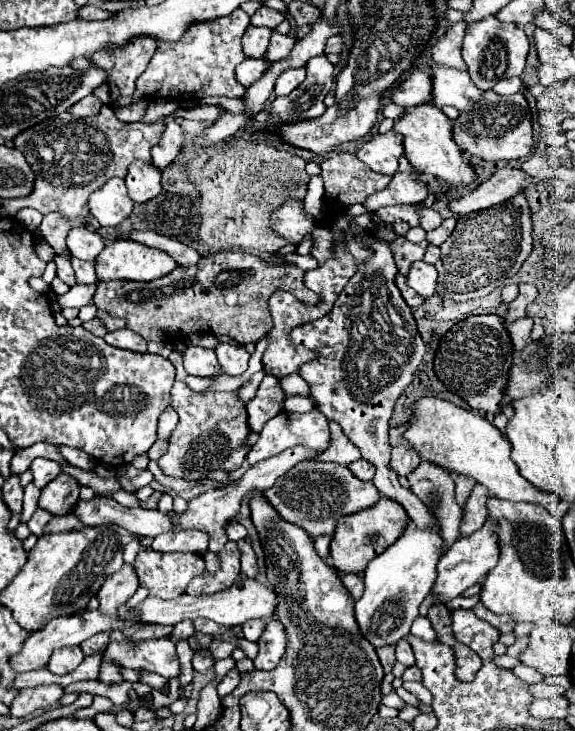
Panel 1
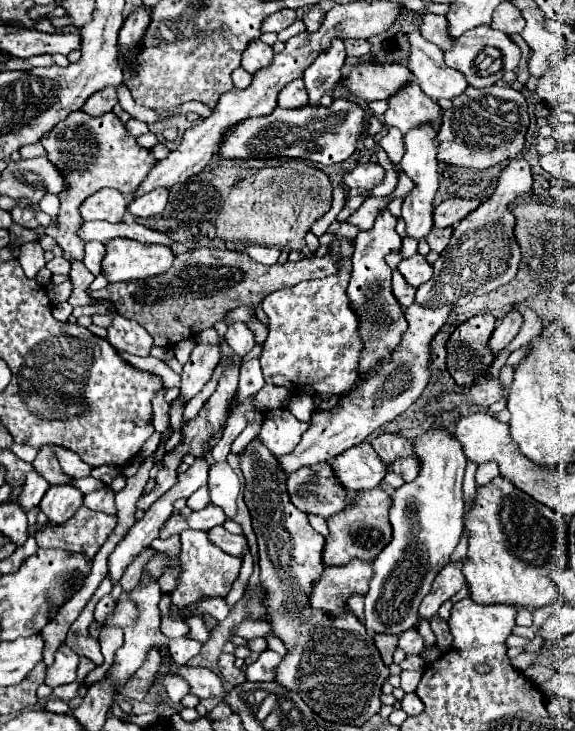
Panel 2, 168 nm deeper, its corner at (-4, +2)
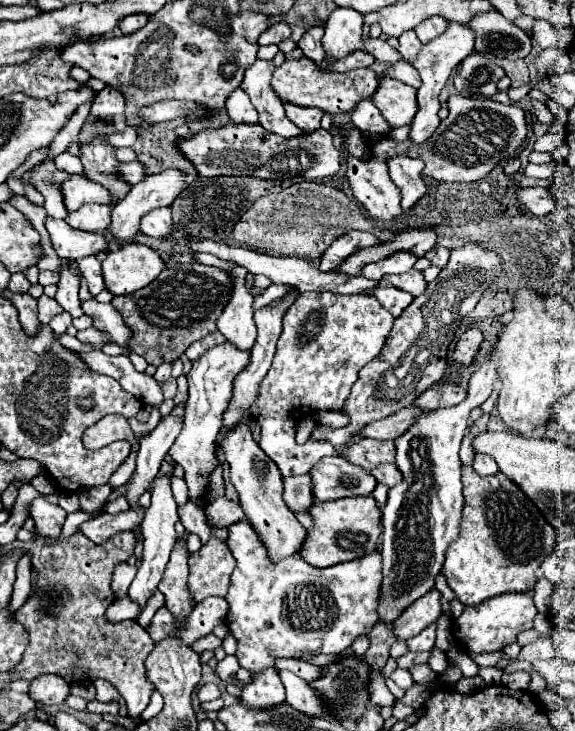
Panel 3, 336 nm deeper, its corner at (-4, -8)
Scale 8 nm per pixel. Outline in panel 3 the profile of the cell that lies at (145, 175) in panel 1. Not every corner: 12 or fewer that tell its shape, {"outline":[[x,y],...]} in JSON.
{"outline":[[158,208],[140,222],[140,232],[170,238],[174,232],[170,208]]}

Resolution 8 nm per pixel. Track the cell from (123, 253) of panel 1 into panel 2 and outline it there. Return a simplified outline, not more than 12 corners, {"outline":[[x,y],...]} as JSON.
{"outline":[[130,238],[106,242],[108,282],[164,274],[170,248]]}

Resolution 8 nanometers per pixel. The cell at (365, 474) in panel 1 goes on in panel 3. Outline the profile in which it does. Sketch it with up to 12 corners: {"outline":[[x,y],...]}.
{"outline":[[342,456],[310,470],[318,502],[368,496],[376,480]]}

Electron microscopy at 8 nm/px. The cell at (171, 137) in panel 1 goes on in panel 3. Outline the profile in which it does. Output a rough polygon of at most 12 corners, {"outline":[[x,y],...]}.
{"outline":[[142,162],[120,164],[120,180],[134,186],[144,178]]}

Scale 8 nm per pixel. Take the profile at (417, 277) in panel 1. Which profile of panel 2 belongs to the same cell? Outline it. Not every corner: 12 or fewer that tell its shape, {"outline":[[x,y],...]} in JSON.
{"outline":[[422,254],[398,264],[402,276],[414,288],[428,282],[432,266]]}

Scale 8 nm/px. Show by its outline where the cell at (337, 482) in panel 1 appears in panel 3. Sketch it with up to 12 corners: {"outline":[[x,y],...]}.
{"outline":[[308,474],[284,478],[284,502],[292,512],[314,504]]}

